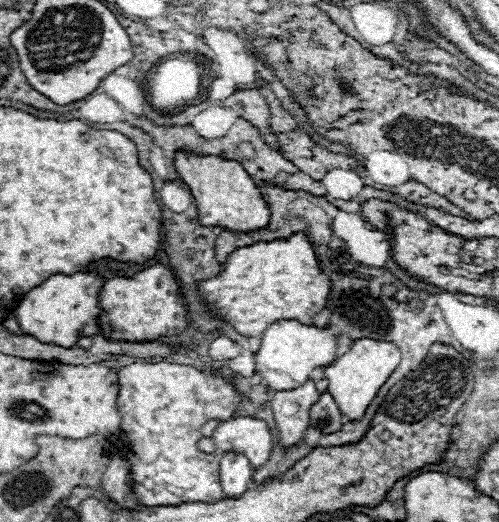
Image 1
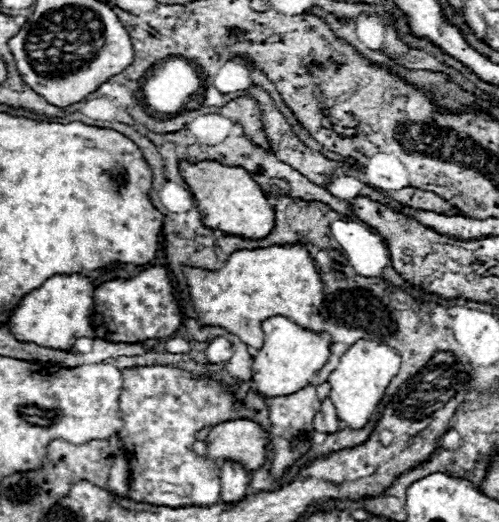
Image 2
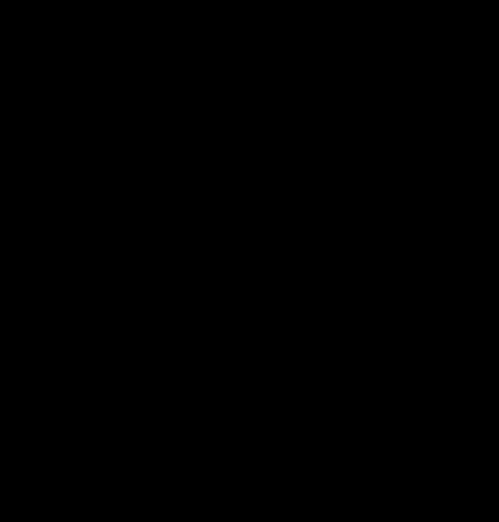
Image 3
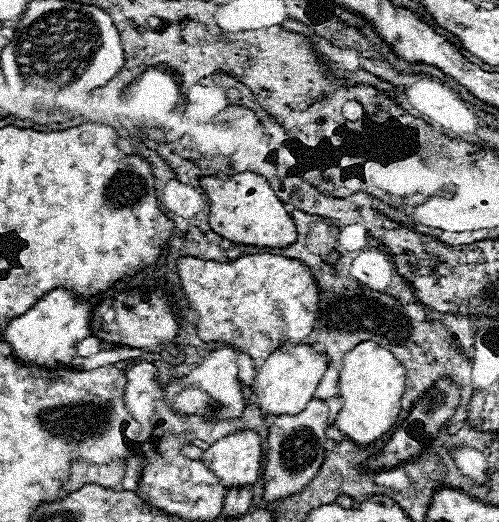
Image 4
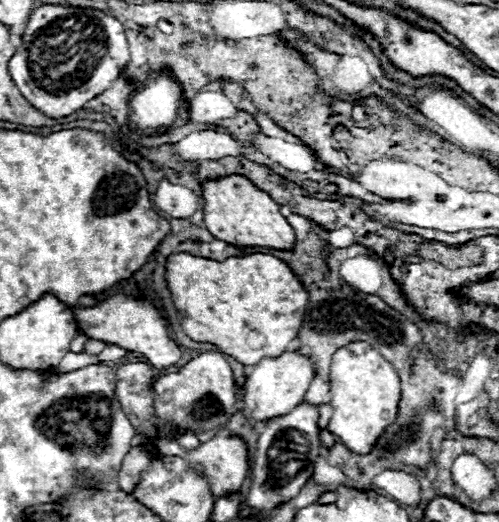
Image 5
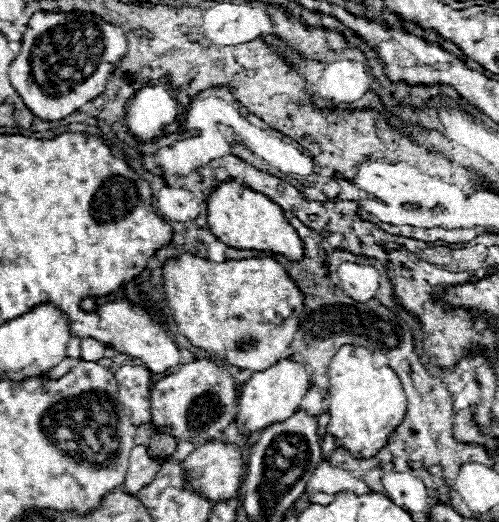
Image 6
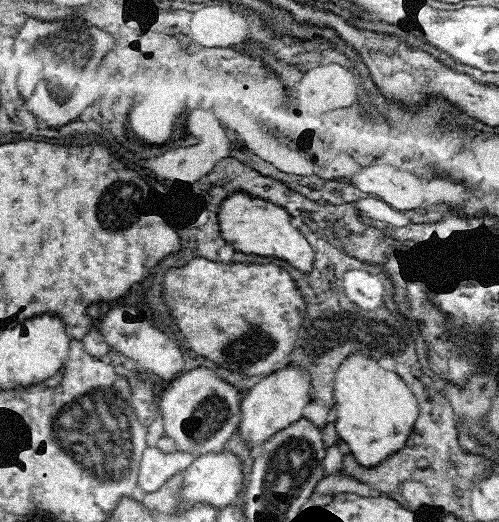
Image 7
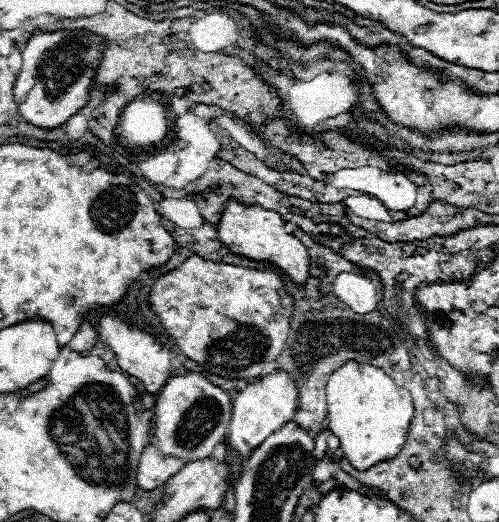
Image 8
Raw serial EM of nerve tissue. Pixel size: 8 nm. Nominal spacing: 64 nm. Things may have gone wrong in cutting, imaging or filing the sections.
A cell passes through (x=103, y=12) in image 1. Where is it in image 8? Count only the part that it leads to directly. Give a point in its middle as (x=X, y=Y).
(x=55, y=83)

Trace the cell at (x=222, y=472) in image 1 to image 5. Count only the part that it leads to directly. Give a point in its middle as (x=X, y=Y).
(x=226, y=508)

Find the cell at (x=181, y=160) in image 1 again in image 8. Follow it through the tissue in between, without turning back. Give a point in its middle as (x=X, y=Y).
(x=248, y=232)

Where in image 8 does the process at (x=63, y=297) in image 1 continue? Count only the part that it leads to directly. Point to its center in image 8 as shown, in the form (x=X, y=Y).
(x=19, y=356)

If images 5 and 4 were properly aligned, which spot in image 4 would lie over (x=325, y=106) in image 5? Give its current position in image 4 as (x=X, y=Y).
(x=317, y=104)

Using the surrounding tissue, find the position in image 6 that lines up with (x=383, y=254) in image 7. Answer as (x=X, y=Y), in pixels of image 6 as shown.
(x=376, y=252)

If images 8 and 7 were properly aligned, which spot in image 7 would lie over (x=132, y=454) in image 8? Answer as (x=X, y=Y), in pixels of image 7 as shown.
(x=139, y=456)

